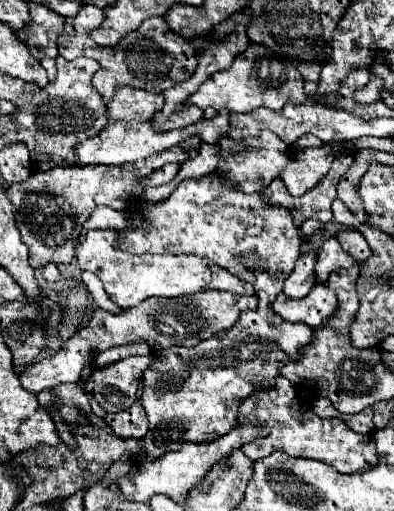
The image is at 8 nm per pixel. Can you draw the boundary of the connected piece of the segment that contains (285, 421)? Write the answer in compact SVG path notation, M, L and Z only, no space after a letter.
M278 376L274 386L270 386L268 390L256 390L250 394L250 398L244 398L240 402L238 416L236 416L238 426L268 428L268 436L242 446L242 452L248 458L258 460L274 450L280 450L290 456L320 460L342 474L354 474L378 464L378 454L372 436L354 434L354 430L350 430L340 418L316 416L308 406L300 404L300 398L294 396L294 392L296 392L294 384L284 376Z

